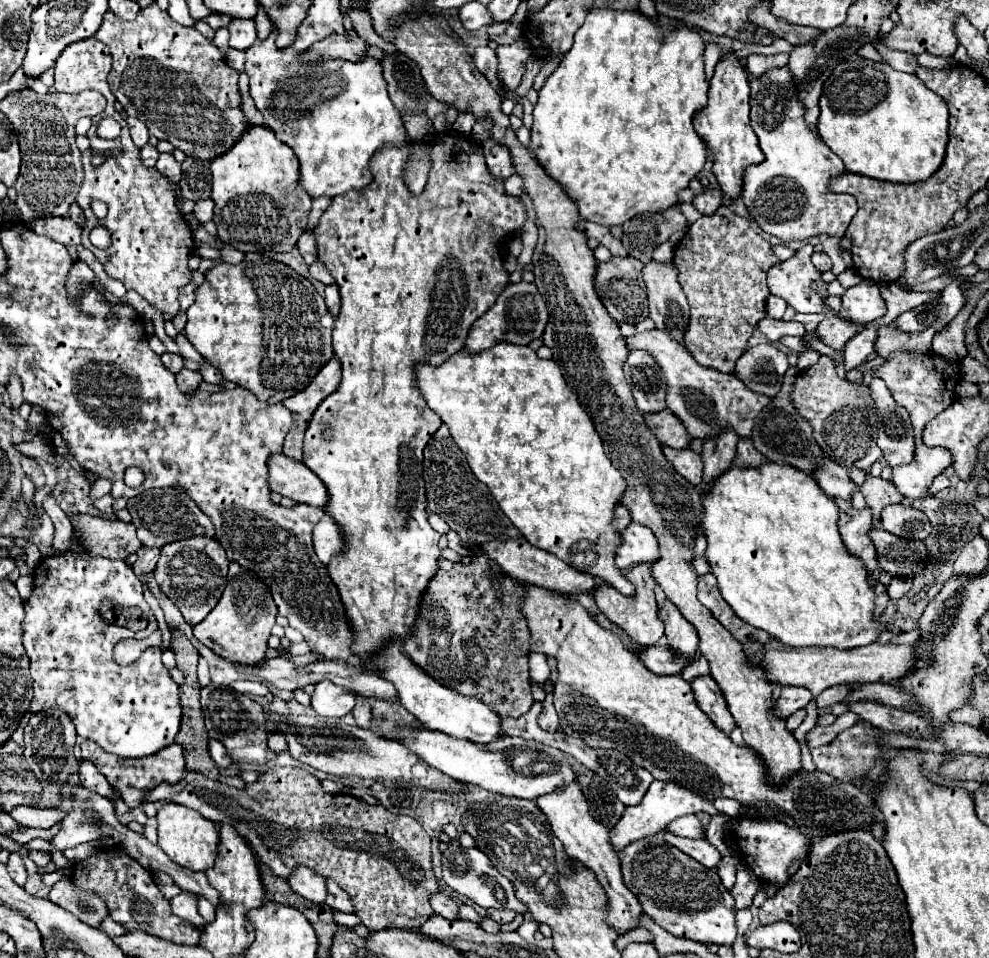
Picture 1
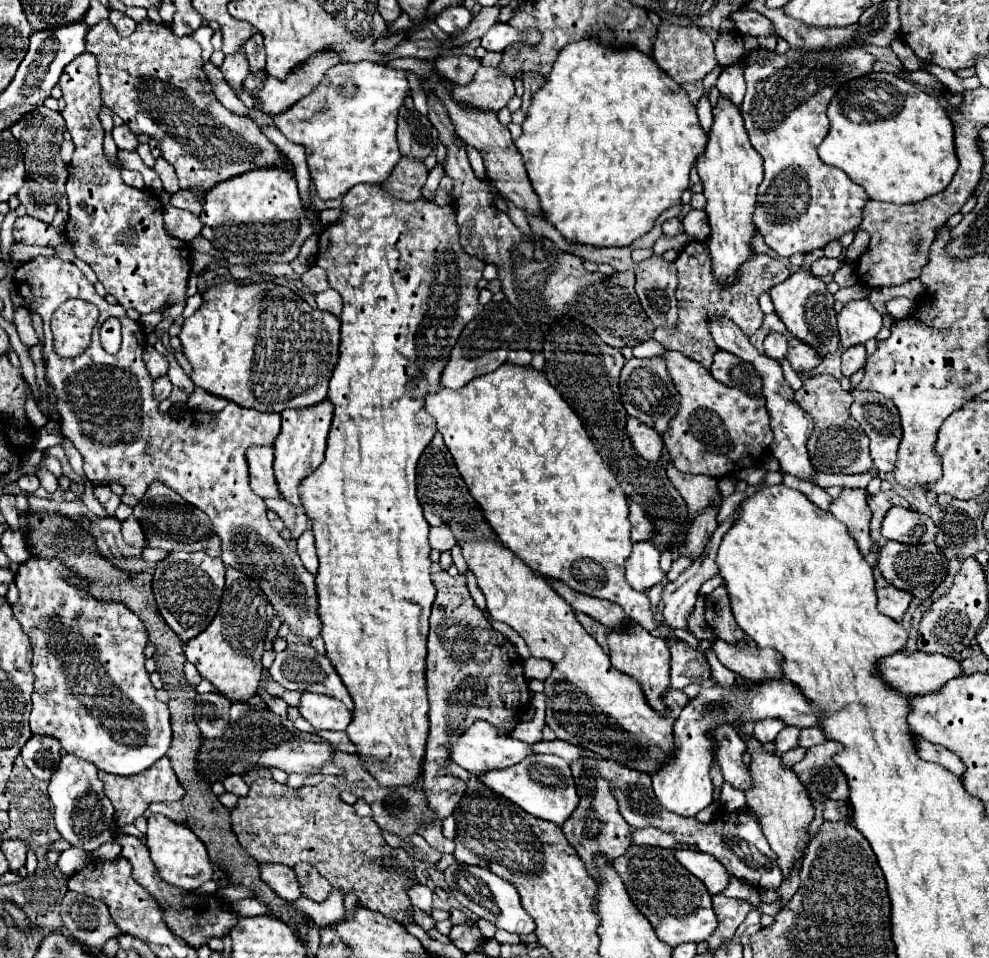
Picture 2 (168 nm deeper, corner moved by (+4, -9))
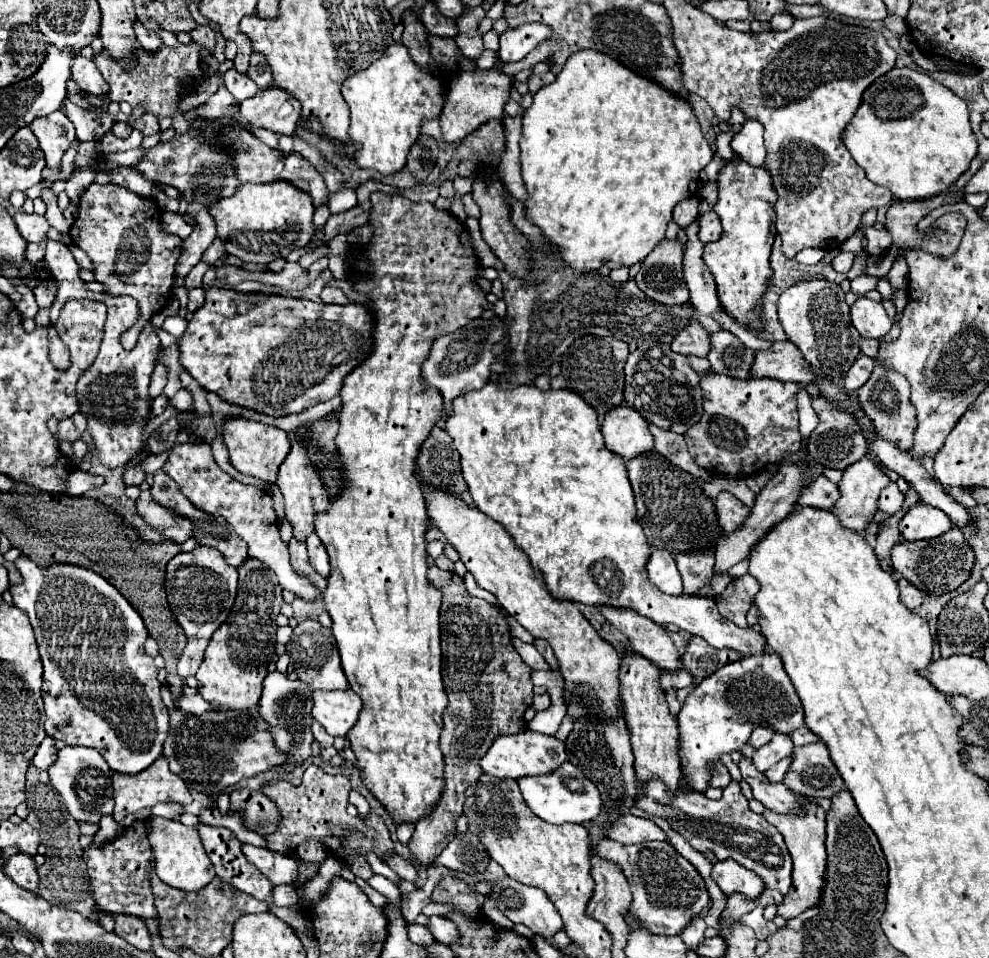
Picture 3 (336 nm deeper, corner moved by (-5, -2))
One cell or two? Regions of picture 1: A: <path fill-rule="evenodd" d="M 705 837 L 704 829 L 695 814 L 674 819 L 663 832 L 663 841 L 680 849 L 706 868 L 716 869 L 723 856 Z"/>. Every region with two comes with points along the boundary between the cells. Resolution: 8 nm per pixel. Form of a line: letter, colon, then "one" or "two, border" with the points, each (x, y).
A: two, border (666, 830), (689, 838), (704, 838)

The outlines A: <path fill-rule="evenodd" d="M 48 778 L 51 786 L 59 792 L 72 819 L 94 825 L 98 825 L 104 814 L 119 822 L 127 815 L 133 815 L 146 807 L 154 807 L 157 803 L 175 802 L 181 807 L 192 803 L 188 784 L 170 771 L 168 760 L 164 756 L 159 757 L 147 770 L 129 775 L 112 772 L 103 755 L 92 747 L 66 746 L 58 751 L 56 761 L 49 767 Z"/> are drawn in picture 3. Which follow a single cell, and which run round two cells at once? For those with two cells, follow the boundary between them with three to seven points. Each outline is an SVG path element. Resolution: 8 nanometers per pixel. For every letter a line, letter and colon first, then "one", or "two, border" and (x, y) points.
A: two, border (112, 772), (110, 774), (112, 798), (114, 800), (114, 806), (111, 811), (112, 815)

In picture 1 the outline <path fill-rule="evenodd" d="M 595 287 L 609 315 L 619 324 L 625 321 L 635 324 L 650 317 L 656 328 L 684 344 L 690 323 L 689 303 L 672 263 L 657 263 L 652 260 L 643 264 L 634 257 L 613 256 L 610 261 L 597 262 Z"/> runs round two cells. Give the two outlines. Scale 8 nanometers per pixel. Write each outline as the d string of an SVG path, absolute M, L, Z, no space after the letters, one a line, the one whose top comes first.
M613 256L610 261L597 262L597 276L595 287L602 304L613 319L620 323L635 324L637 321L649 317L647 291L643 278L644 264L634 257Z
M652 260L650 263L644 264L643 278L647 291L650 319L654 321L654 325L660 331L666 333L678 343L684 344L684 336L690 323L690 311L686 294L677 278L677 270L672 263L657 263L657 261Z

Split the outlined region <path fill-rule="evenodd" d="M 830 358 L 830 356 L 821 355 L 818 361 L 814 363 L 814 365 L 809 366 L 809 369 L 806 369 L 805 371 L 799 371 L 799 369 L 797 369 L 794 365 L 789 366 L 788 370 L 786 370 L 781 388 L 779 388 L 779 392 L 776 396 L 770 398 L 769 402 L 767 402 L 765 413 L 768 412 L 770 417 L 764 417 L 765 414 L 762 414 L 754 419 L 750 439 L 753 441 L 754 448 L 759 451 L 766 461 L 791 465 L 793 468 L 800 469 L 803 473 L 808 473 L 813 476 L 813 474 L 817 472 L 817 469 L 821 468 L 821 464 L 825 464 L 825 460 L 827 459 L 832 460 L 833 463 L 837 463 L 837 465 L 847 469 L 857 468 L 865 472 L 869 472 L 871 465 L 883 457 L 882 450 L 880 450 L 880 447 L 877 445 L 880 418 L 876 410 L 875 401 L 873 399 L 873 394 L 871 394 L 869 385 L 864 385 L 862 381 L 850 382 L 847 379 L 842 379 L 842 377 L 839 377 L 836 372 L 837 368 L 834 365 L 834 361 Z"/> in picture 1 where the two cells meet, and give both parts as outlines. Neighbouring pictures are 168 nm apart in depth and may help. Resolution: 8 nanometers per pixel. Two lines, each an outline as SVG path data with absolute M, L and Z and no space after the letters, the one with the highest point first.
M821 355L814 365L805 371L797 373L791 399L794 407L802 417L810 421L814 428L814 438L829 460L841 467L857 468L869 472L871 465L883 457L882 450L877 445L878 426L880 418L875 407L875 401L869 385L861 382L850 382L837 375L837 368L830 356Z
M794 365L789 366L786 370L779 392L767 402L765 413L768 412L770 417L764 417L765 414L762 414L754 419L750 439L753 441L754 448L759 451L766 461L791 465L793 468L800 469L803 473L813 476L828 458L822 451L821 445L818 445L814 438L815 432L812 424L802 417L801 413L798 413L791 399L798 372L799 369Z

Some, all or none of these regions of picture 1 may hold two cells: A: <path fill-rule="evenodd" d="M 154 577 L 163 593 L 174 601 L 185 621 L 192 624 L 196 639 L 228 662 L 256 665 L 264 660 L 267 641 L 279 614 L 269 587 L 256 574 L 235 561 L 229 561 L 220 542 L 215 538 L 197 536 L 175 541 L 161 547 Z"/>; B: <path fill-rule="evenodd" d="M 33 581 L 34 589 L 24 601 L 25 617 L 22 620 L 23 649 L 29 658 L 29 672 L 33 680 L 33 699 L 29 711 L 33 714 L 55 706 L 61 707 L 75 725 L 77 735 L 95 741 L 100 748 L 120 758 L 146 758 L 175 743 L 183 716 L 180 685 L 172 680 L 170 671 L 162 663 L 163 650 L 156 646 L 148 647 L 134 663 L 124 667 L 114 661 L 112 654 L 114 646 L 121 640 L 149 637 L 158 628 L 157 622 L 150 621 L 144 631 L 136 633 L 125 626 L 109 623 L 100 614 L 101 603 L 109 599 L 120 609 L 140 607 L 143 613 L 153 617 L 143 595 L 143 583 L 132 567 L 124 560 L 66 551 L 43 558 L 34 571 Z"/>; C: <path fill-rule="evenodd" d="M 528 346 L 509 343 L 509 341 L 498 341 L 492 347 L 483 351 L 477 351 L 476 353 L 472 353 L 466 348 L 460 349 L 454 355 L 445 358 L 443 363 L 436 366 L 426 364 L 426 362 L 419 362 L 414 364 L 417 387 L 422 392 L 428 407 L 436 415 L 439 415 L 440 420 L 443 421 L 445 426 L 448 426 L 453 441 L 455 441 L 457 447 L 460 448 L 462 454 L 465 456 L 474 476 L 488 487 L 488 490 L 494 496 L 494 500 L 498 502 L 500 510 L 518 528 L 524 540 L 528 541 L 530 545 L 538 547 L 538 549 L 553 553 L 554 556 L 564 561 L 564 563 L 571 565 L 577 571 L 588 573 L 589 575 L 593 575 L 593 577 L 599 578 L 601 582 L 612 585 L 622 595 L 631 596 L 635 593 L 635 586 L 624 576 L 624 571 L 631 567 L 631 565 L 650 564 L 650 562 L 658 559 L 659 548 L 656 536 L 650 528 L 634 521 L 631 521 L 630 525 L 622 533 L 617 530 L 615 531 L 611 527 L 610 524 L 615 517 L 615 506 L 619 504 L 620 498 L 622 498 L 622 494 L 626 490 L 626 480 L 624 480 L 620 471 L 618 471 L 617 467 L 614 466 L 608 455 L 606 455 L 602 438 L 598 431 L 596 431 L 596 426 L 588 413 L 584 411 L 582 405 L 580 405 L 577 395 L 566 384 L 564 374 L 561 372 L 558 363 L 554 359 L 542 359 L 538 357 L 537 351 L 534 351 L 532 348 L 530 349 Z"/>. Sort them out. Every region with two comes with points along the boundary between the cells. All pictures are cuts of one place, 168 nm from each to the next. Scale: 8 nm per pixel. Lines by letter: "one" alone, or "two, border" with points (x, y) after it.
A: two, border (231, 561), (228, 564), (225, 586), (217, 602), (193, 626)
B: one
C: two, border (621, 533), (620, 541), (615, 548), (614, 563), (623, 572)

